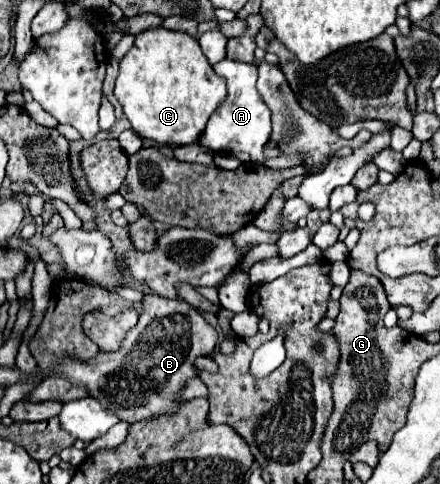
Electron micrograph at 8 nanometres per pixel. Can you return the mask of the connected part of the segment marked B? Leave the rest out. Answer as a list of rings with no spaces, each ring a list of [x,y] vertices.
[[[146,295],[142,305],[144,311],[140,313],[138,325],[128,331],[124,345],[116,353],[100,351],[92,361],[66,357],[56,371],[56,375],[72,383],[86,385],[94,399],[120,413],[120,419],[128,423],[174,411],[180,405],[178,393],[188,379],[198,375],[194,359],[198,355],[210,355],[218,343],[214,327],[206,325],[204,317],[186,301]]]

